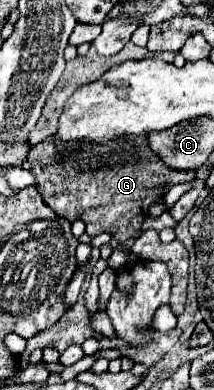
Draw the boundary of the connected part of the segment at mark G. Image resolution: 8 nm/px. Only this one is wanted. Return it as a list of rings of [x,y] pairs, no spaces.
[[[55,135],[47,137],[45,141],[33,145],[29,149],[29,155],[25,157],[23,169],[31,171],[37,179],[35,187],[45,199],[45,203],[61,217],[75,221],[81,219],[87,225],[87,233],[99,235],[99,233],[111,233],[119,243],[137,239],[141,233],[141,223],[149,215],[149,207],[159,201],[173,185],[179,183],[193,183],[195,171],[177,171],[167,167],[149,147],[147,135],[123,135],[113,139],[111,143],[81,143],[81,141],[65,141],[57,143]]]

